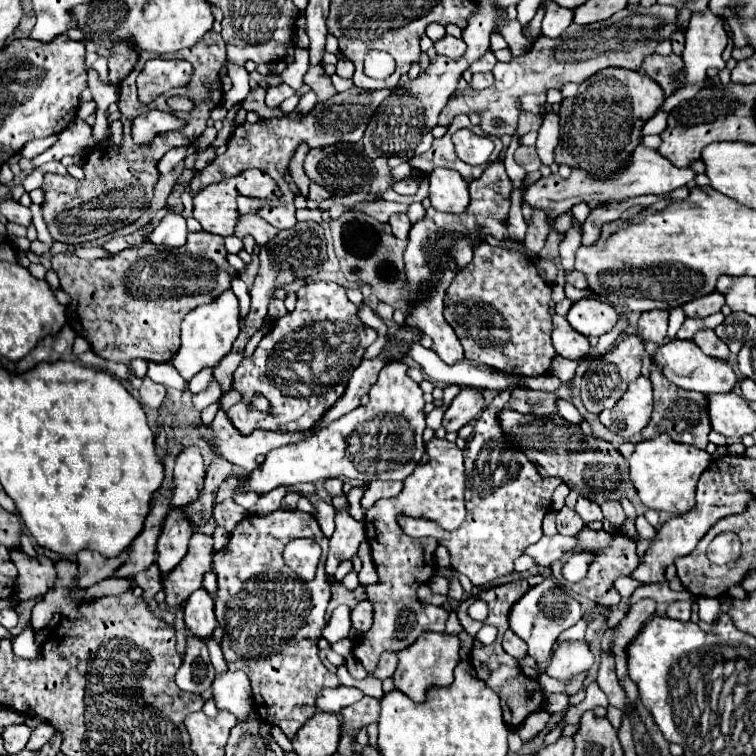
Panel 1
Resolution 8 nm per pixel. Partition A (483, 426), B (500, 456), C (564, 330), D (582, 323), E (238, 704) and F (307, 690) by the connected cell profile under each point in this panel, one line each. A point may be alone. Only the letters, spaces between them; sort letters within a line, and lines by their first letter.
A B
C
D
E
F

